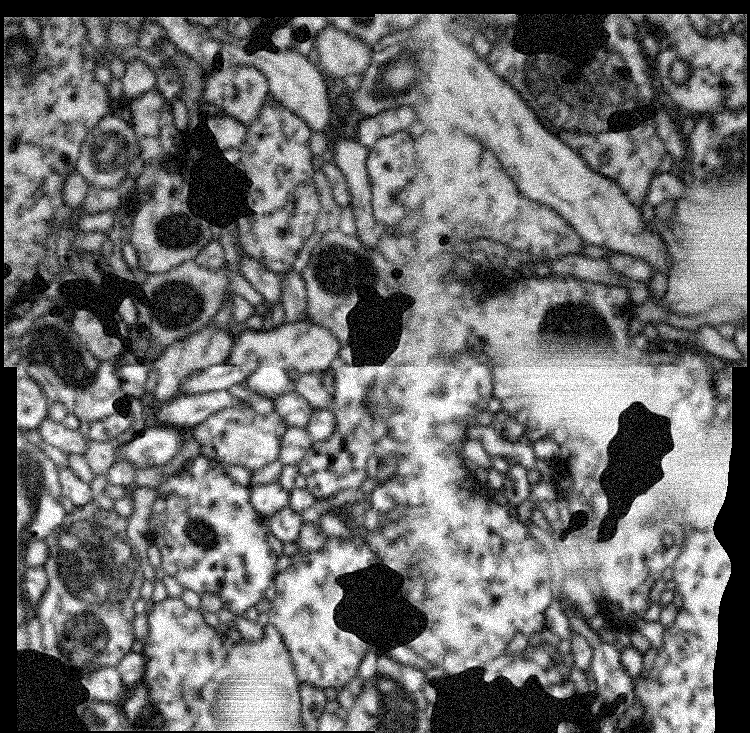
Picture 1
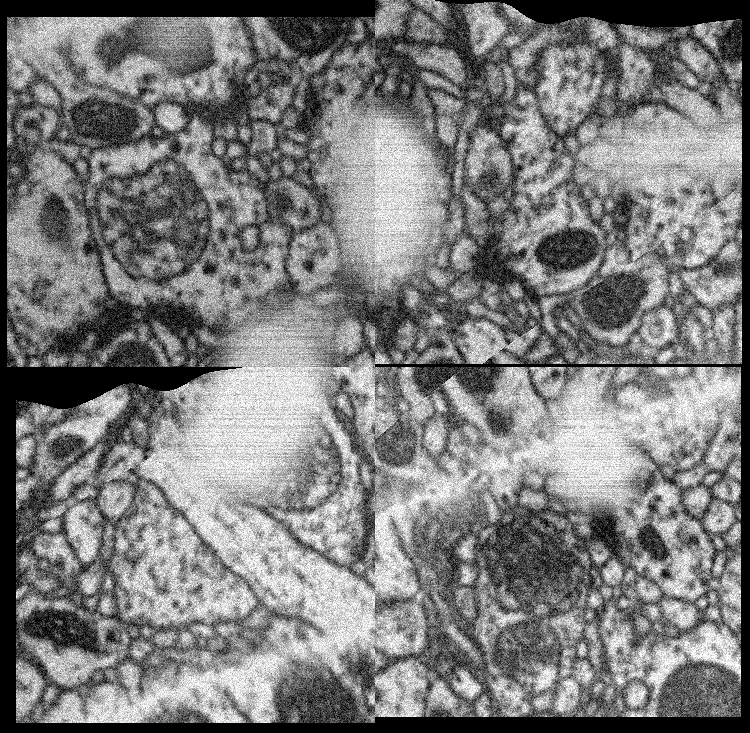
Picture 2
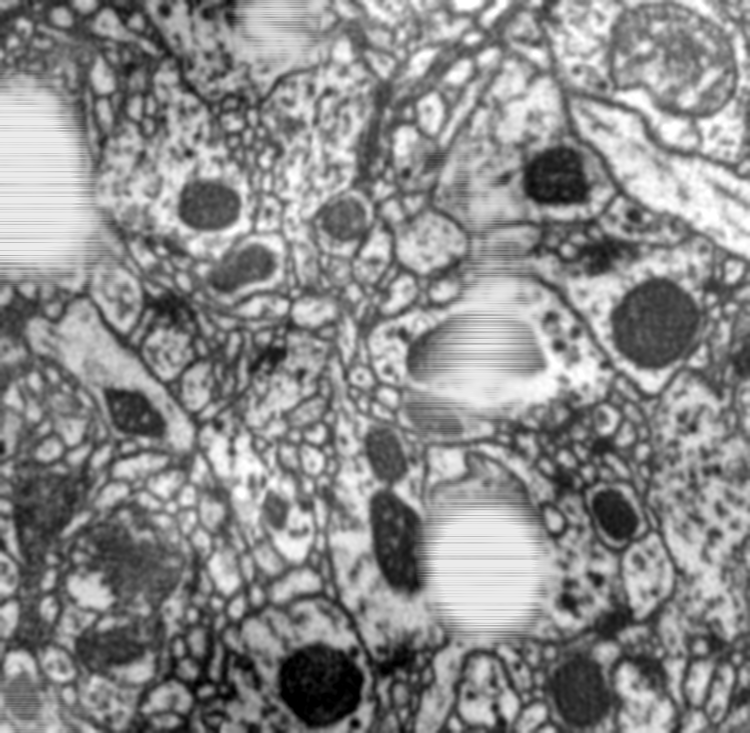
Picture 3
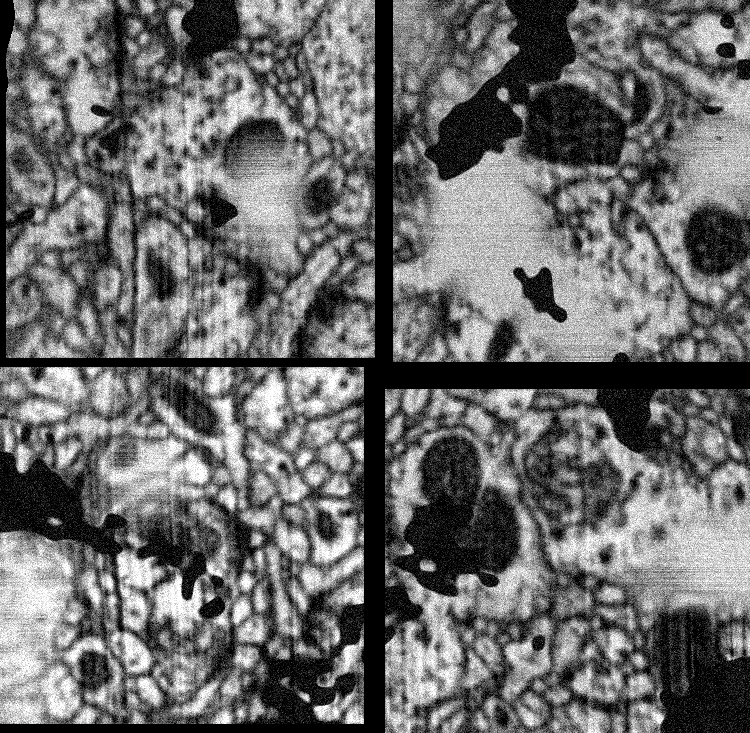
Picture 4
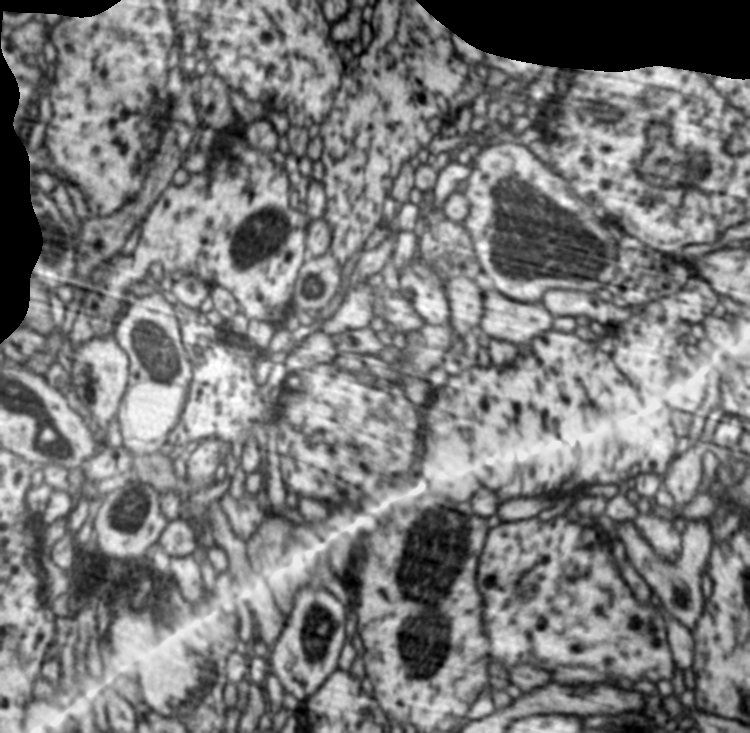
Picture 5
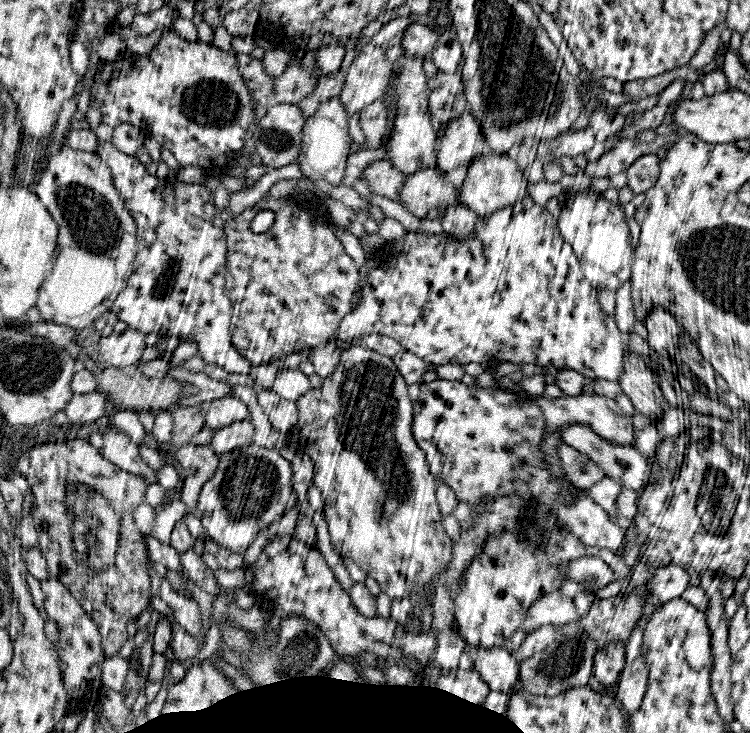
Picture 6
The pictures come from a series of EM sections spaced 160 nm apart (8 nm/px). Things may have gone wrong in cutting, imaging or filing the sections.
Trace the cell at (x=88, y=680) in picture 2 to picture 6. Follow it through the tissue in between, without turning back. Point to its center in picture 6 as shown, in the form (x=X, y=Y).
(x=491, y=185)

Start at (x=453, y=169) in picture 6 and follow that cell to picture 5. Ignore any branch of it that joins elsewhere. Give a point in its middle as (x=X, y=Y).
(x=467, y=299)

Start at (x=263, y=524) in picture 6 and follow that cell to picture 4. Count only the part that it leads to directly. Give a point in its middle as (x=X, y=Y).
(x=334, y=525)

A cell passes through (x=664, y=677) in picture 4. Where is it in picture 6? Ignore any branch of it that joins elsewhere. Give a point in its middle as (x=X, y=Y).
(x=568, y=664)

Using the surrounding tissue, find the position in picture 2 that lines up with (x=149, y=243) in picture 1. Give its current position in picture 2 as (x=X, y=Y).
(x=535, y=271)

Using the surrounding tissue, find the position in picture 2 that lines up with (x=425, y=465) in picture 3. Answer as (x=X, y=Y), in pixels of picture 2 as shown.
(x=95, y=170)

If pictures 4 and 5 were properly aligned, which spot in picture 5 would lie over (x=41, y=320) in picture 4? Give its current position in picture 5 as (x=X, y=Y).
(x=48, y=391)

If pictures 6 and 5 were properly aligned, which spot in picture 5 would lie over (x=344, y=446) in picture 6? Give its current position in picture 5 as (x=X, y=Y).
(x=403, y=597)

